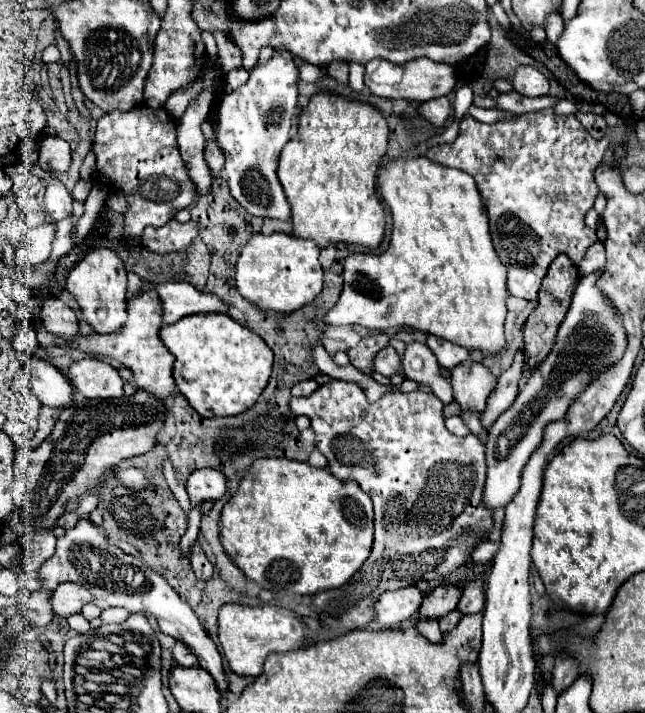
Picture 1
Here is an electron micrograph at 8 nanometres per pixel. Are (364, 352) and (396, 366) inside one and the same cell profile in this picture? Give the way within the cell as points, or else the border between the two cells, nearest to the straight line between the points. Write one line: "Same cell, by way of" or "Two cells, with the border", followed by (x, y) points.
Two cells, with the border (375, 371), (375, 353), (378, 353), (380, 352), (380, 350), (382, 350), (382, 348), (386, 348), (391, 345)

